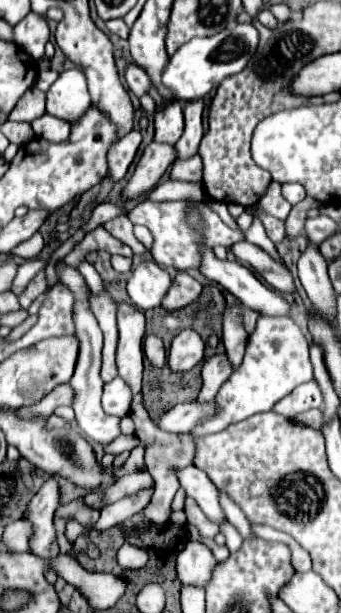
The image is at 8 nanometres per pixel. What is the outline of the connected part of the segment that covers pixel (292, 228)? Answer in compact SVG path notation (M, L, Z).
M305 197L303 201L299 201L299 205L295 205L285 221L285 227L287 227L287 235L295 237L295 235L301 235L303 233L303 225L305 225L305 219L307 219L307 211L311 207L319 207L321 203L313 197Z

